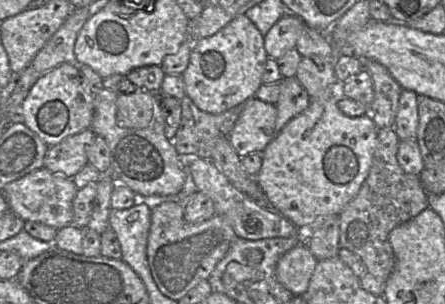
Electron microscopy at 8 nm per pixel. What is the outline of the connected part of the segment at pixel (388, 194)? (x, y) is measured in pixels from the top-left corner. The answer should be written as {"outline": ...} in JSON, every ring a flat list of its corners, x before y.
{"outline":[[394,128,378,130,369,173,357,195,339,214,340,248,346,248,358,255,365,263,368,273,381,282,386,282,395,264,395,255,389,242,390,232,429,207,428,193,418,175,406,173,398,163,399,143,400,139]]}

